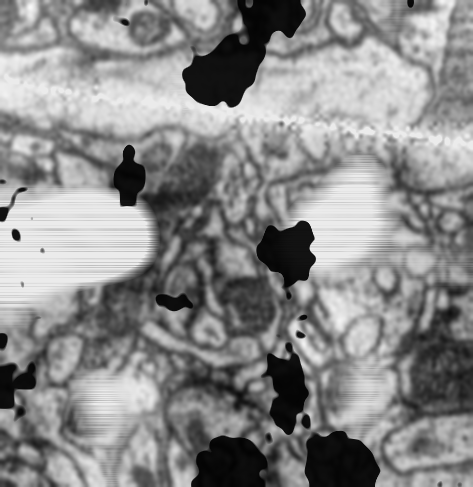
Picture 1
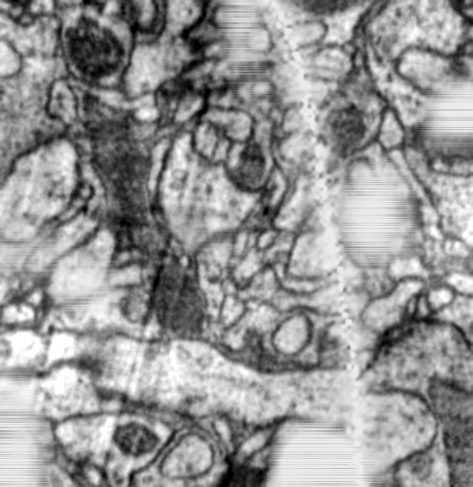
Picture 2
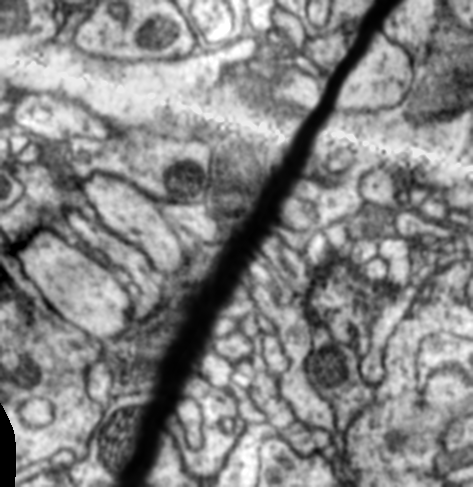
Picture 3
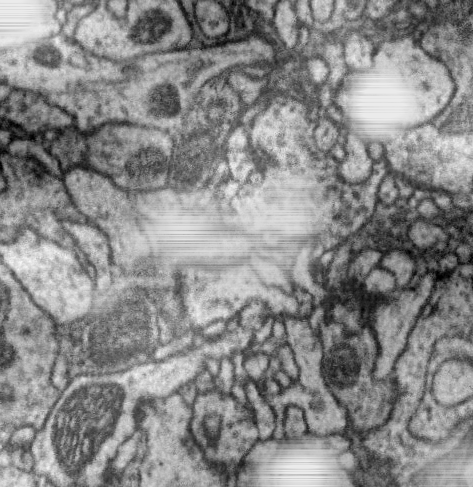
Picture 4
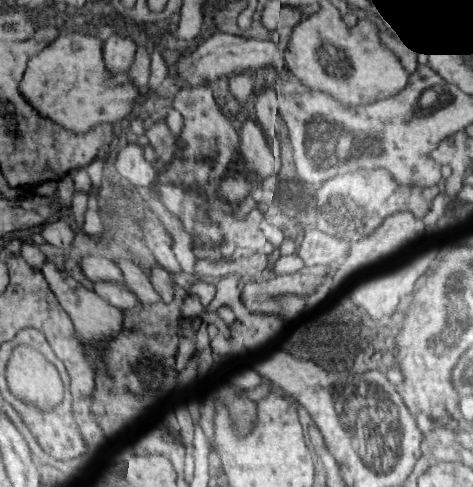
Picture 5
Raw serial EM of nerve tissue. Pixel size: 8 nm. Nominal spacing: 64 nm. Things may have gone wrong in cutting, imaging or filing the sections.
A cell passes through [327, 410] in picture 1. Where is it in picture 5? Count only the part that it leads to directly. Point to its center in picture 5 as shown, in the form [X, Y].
[143, 368]

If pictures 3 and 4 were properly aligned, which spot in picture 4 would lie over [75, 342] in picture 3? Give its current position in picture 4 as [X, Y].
[41, 327]

